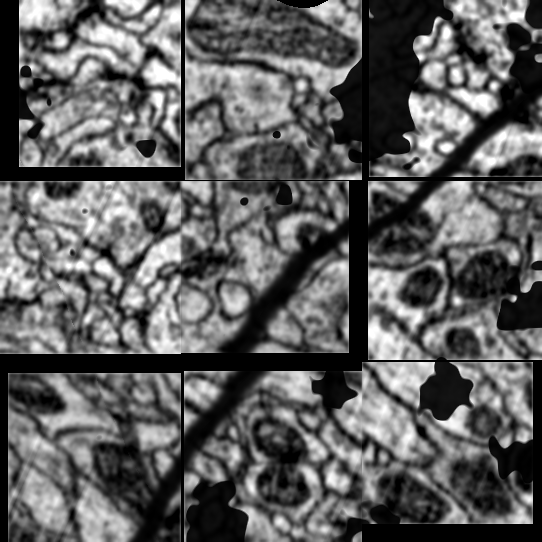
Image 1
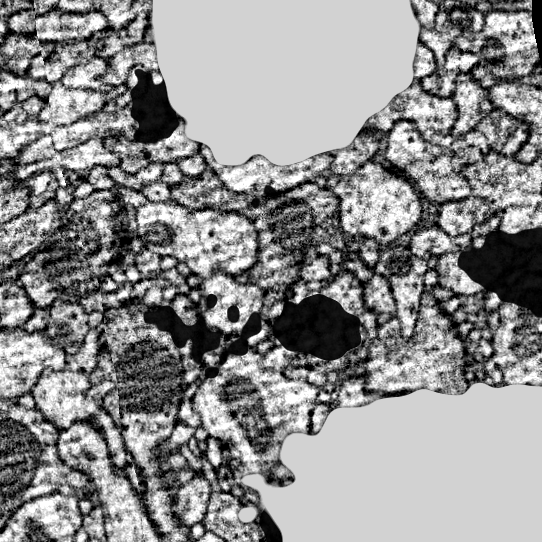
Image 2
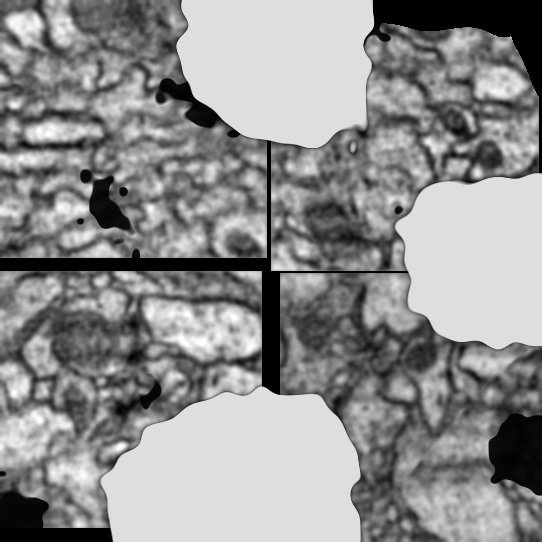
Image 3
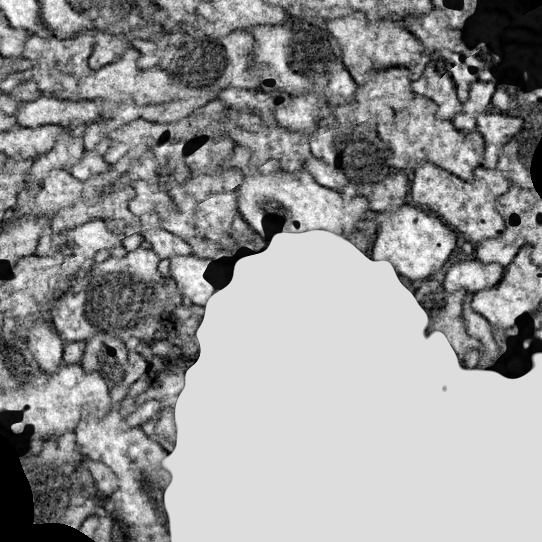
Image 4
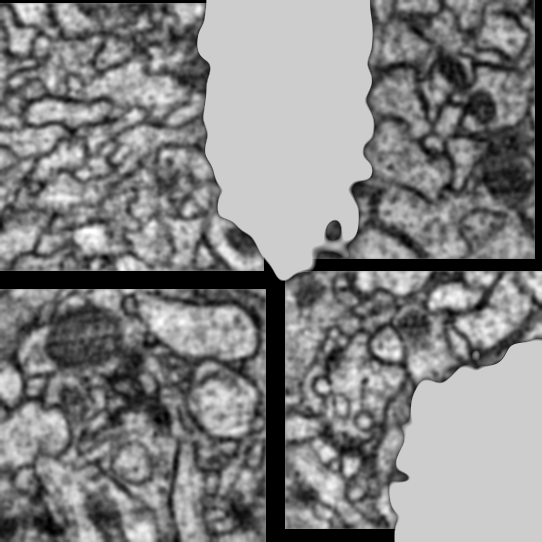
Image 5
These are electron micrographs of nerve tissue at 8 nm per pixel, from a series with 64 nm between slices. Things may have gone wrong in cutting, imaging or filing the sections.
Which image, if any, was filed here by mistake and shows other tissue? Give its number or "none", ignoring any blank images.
1

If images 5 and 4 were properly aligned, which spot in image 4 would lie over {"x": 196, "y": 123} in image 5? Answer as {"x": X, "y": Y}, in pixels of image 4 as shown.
{"x": 193, "y": 118}

